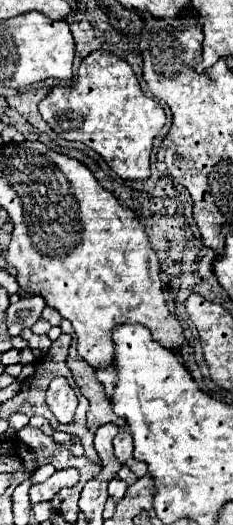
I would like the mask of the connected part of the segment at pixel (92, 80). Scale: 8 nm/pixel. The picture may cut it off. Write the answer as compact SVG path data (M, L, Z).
M94 51L82 59L78 67L78 79L72 87L54 87L48 97L38 105L44 121L64 139L82 141L96 153L104 157L104 161L122 177L130 181L146 181L150 177L150 151L154 137L166 125L164 109L150 97L146 97L136 81L132 67L120 57L108 51Z

